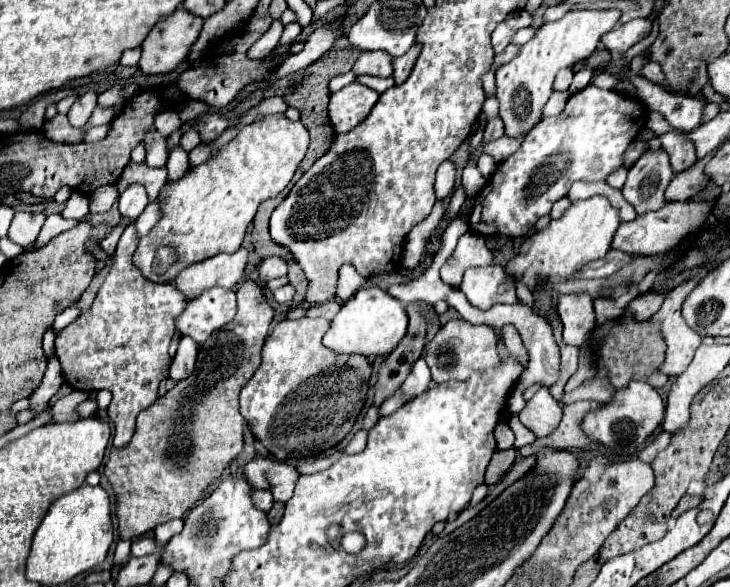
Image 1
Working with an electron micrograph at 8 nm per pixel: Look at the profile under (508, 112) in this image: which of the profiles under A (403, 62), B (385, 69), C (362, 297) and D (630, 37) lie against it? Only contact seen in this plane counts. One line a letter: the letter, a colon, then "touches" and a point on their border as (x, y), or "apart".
A: apart
B: apart
C: apart
D: touches (607, 32)

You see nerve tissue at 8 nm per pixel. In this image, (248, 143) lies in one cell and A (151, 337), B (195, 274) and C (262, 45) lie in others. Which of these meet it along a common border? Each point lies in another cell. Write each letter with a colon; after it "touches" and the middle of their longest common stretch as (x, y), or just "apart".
A: touches (140, 271)
B: touches (204, 260)
C: apart

